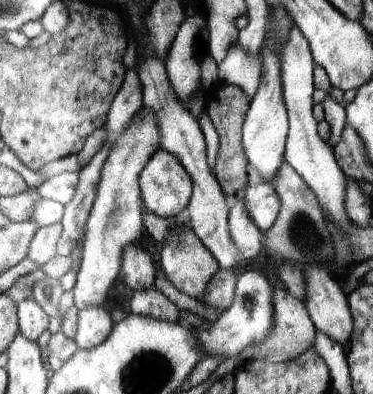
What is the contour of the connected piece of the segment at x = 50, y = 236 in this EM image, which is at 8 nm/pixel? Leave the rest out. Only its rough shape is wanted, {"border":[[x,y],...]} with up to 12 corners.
{"border":[[61,222],[39,228],[25,258],[36,267],[58,255]]}

